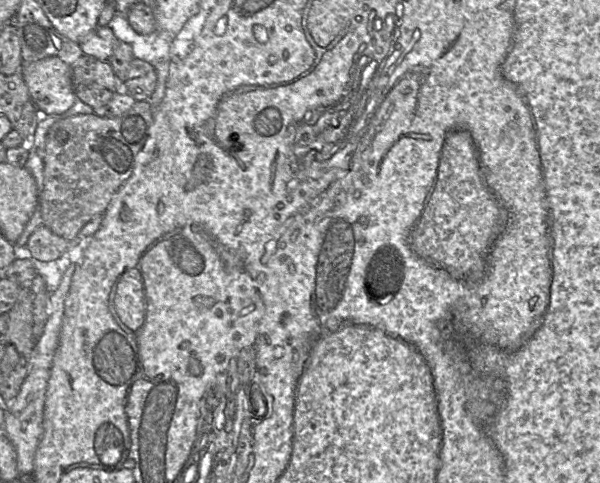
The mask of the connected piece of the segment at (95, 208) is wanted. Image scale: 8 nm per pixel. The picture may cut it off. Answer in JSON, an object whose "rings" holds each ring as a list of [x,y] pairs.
{"rings":[[[135,101],[132,107],[117,117],[79,114],[56,121],[46,135],[44,156],[44,188],[39,194],[43,225],[62,238],[72,241],[94,216],[103,214],[114,194],[132,175],[135,158],[144,146],[153,123],[153,108],[147,101]]]}

